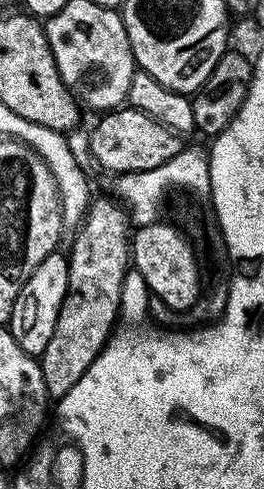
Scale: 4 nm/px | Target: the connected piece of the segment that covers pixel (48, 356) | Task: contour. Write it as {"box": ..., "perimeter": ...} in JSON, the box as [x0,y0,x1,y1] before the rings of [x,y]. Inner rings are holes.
{"box":[39,196,133,402],"perimeter":[[[103,196],[100,200],[99,197],[92,199],[82,224],[74,233],[75,241],[72,242],[71,252],[69,251],[67,256],[69,266],[67,293],[61,302],[61,310],[57,314],[57,326],[53,326],[53,338],[49,338],[49,346],[45,346],[39,360],[41,374],[45,378],[47,395],[55,402],[58,402],[65,394],[69,394],[69,390],[73,390],[73,386],[77,386],[81,374],[85,374],[85,370],[89,370],[93,358],[97,358],[97,354],[106,346],[107,339],[115,331],[119,320],[121,286],[125,274],[129,270],[133,228],[129,223],[128,209],[118,199],[108,196]]]}

